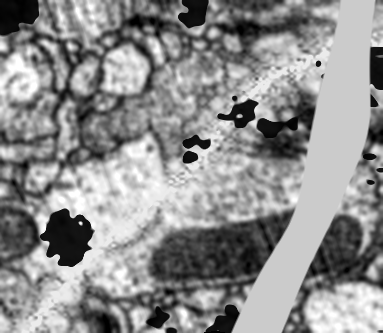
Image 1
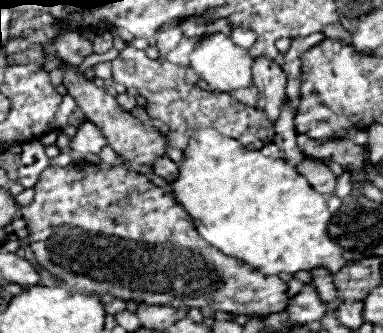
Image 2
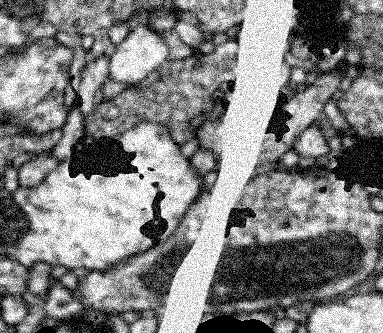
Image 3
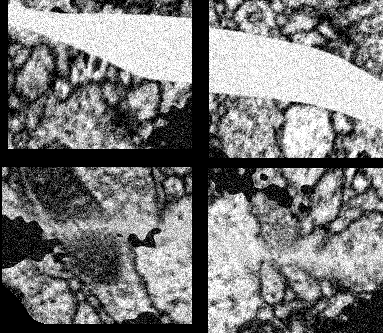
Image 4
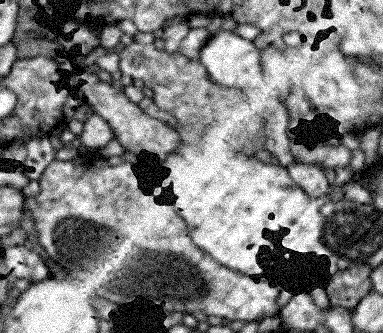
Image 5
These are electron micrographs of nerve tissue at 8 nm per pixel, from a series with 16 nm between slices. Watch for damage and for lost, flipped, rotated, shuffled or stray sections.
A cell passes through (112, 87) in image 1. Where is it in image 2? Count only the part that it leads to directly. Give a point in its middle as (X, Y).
(221, 64)

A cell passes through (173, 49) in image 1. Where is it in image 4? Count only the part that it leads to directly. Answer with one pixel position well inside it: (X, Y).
(300, 21)

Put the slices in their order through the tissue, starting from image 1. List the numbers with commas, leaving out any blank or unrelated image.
1, 5, 4, 2, 3

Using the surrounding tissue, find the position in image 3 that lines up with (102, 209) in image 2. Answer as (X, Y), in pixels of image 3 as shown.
(298, 213)

